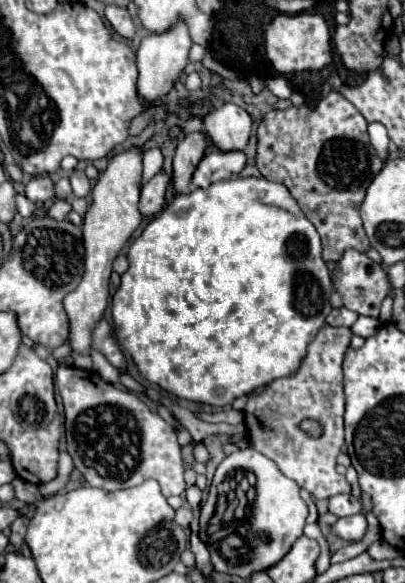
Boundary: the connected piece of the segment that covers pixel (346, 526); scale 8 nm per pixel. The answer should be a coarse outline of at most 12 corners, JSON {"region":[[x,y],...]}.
{"region":[[361,513],[331,525],[335,537],[359,541],[367,531]]}

